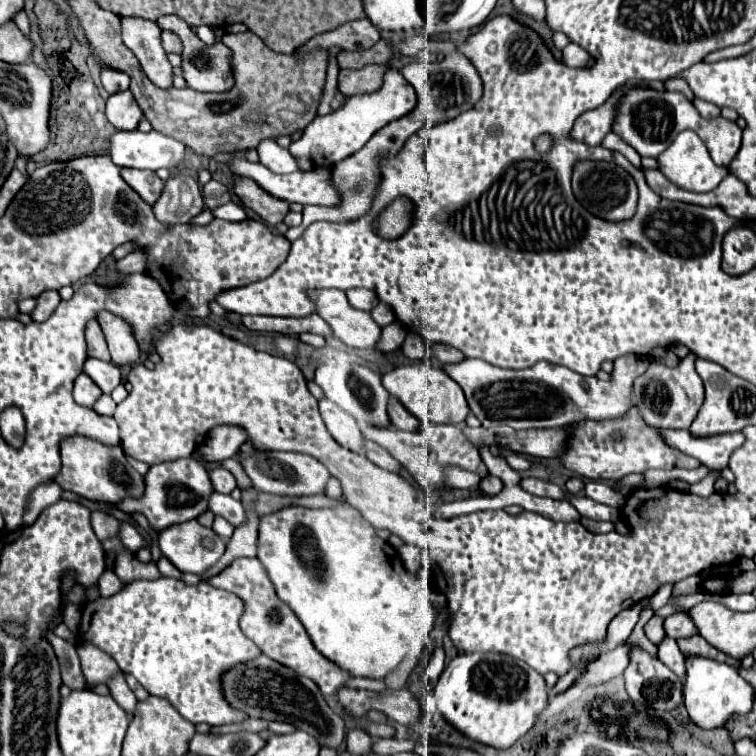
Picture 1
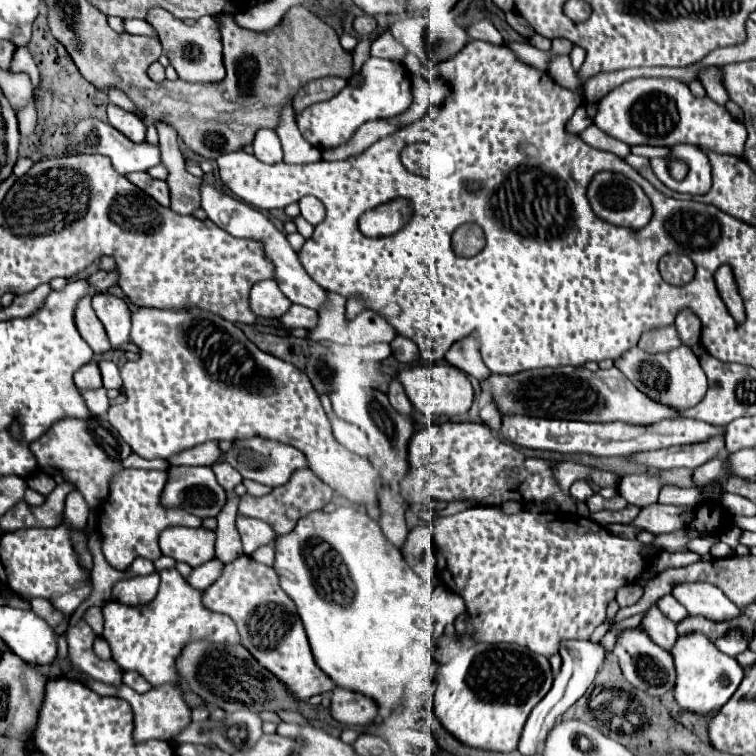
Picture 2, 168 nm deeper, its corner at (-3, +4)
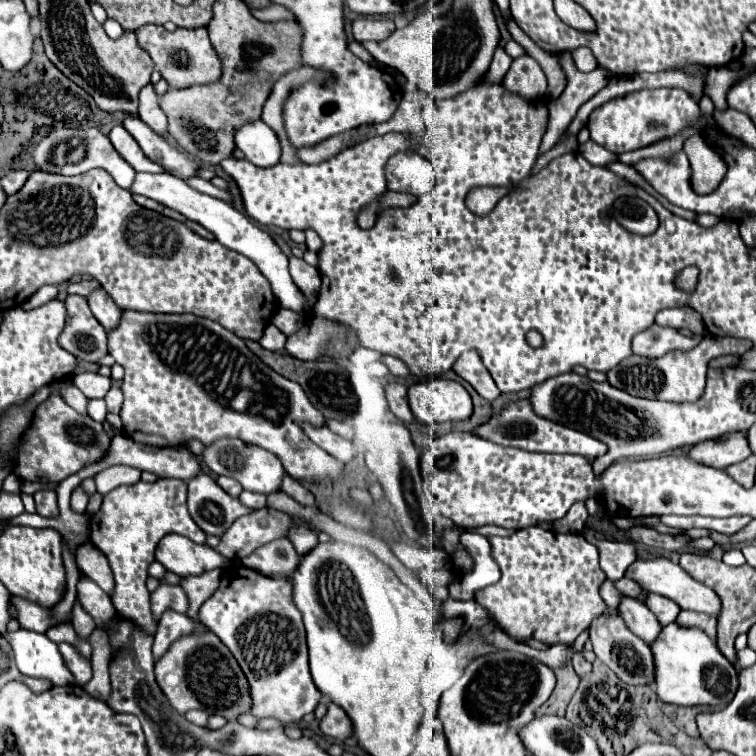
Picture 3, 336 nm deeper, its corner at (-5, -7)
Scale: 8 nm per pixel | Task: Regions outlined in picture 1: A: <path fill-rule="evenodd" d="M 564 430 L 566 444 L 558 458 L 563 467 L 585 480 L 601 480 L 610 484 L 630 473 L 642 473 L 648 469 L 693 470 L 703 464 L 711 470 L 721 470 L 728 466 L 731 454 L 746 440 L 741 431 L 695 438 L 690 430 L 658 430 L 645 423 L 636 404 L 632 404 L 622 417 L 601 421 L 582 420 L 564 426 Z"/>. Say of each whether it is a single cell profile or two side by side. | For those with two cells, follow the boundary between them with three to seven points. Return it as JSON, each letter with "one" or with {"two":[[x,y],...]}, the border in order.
{"A":{"two":[[660,430],[659,432],[663,439],[672,447],[693,456],[700,463]]}}

